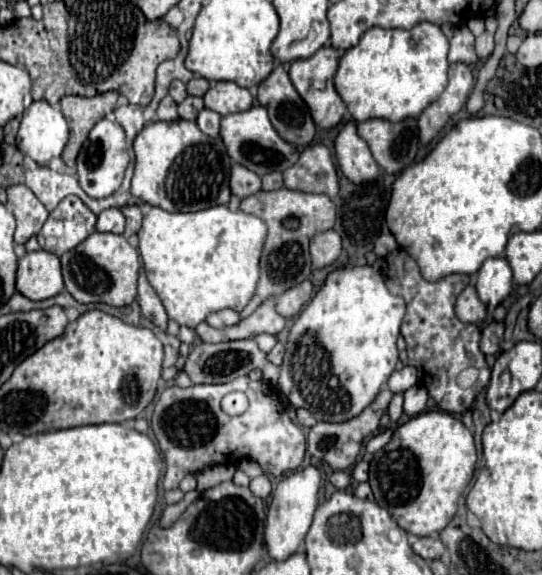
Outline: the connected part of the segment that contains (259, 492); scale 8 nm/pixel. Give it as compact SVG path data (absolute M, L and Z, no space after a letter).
M260 475L260 477L256 477L256 479L250 481L250 489L252 489L252 493L256 497L266 499L270 495L270 491L272 491L272 483L270 483L270 479L266 475Z

